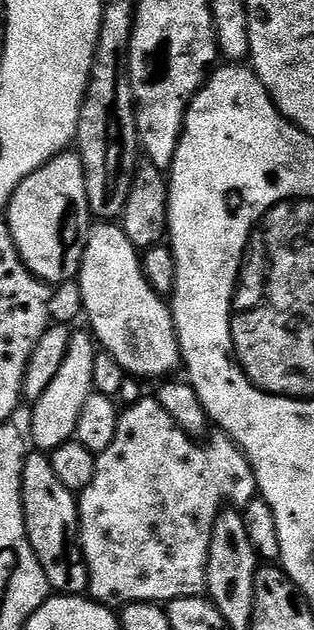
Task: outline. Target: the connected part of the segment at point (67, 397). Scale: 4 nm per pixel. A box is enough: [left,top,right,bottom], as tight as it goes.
[28,330,96,453]

